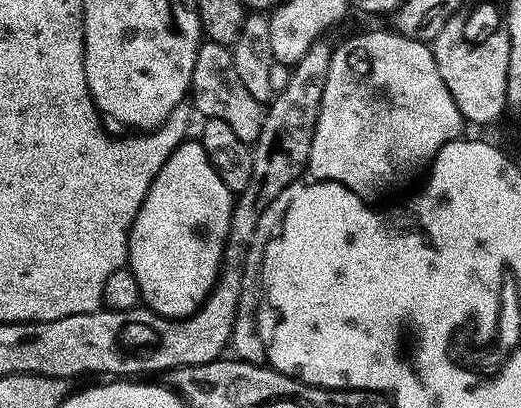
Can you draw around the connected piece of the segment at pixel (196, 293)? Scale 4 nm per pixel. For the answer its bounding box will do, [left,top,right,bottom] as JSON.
[128,140,234,321]

